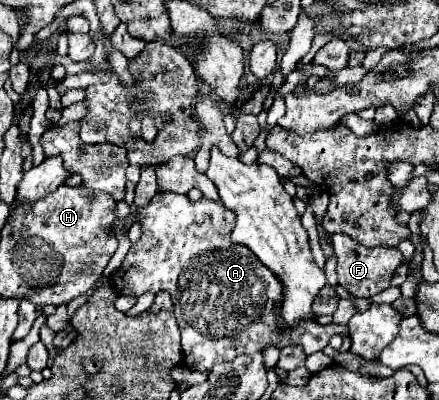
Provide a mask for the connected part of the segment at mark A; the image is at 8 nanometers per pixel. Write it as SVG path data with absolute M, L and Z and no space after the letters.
M156 193L154 199L138 211L142 217L140 219L142 239L130 247L118 271L112 273L110 283L112 287L116 287L120 295L138 297L150 289L155 293L161 290L170 293L174 303L174 315L182 331L184 363L190 369L208 371L216 363L232 361L234 357L242 353L262 351L270 345L286 347L286 345L298 343L304 347L306 355L312 355L316 351L322 351L334 333L346 335L348 329L336 323L318 325L316 321L302 321L300 325L292 325L292 329L288 329L284 321L278 325L280 299L284 297L284 285L280 285L280 279L274 277L274 273L266 265L260 265L260 261L256 261L256 255L252 251L248 251L246 247L234 245L230 241L234 215L220 201L212 201L208 197L190 201L186 195L180 195L180 193Z

